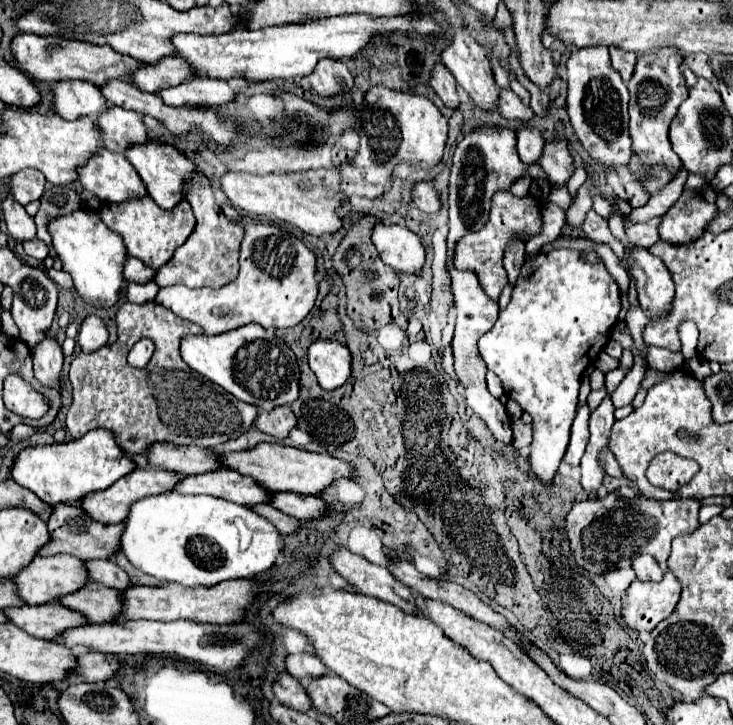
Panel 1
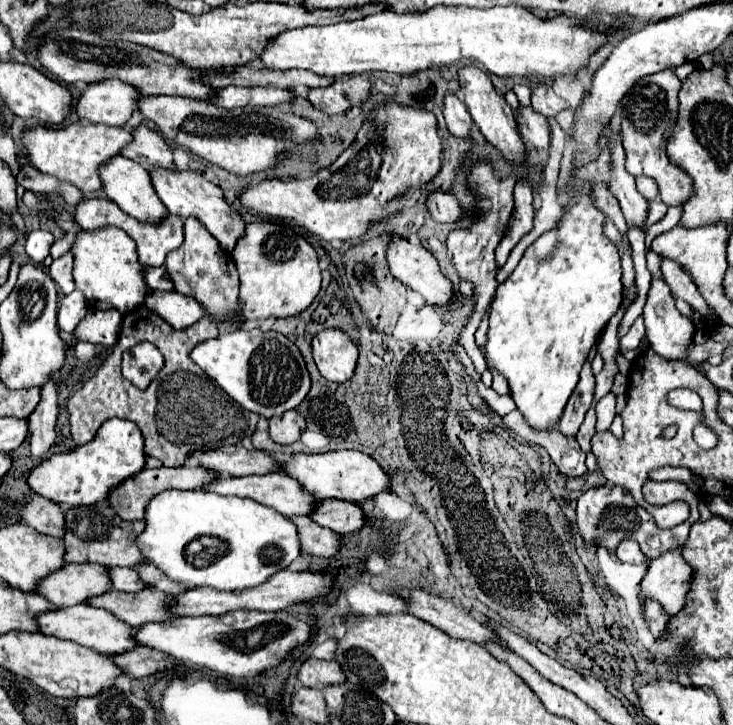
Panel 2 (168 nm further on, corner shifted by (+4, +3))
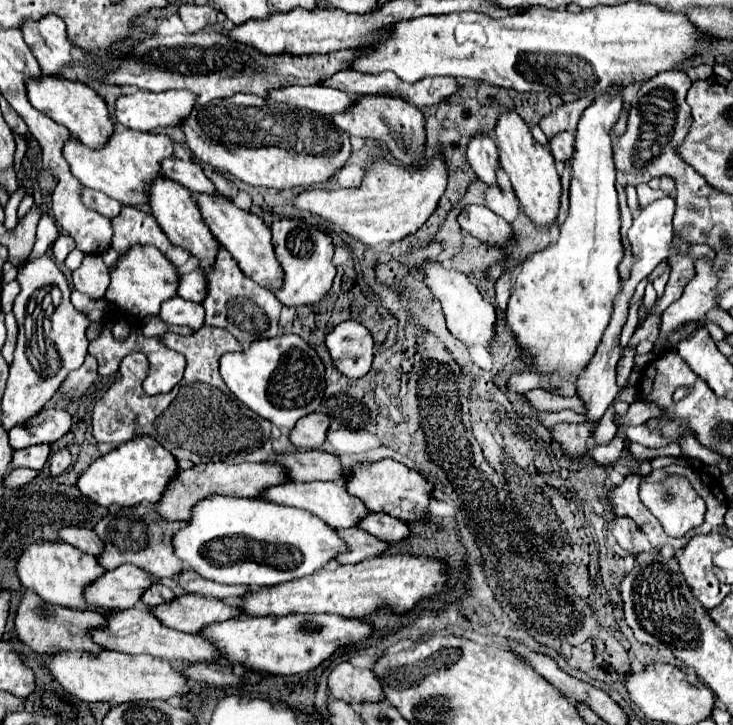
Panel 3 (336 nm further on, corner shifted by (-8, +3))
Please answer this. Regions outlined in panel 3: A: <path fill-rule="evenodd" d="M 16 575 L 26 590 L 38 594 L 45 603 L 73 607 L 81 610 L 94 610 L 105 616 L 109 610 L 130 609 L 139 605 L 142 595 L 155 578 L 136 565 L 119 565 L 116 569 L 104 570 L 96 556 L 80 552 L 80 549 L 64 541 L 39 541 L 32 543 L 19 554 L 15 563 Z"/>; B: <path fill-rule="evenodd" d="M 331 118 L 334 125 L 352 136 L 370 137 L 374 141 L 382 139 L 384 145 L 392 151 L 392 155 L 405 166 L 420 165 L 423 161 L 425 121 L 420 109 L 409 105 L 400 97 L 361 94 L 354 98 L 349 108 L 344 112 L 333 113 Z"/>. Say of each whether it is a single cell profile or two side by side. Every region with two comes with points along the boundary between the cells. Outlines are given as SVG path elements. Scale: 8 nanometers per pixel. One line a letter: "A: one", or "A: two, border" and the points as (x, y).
A: two, border (105, 571), (89, 584), (82, 594), (92, 606), (108, 610)
B: one

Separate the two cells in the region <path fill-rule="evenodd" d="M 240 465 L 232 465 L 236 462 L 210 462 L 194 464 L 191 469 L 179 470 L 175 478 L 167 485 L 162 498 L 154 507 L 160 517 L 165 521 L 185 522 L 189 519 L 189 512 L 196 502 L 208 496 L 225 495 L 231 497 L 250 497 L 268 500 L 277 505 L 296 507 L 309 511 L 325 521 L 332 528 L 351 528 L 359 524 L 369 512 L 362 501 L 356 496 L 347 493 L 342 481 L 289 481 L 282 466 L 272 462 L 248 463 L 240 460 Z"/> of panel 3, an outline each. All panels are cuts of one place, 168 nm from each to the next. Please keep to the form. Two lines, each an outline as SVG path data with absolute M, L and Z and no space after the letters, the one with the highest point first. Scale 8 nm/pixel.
M240 460L240 465L232 465L236 462L210 462L194 464L191 469L179 470L175 478L167 485L162 498L154 507L160 517L165 521L185 522L189 519L189 512L196 502L208 496L225 495L231 497L259 498L262 490L273 485L280 485L289 480L282 466L272 462L248 463Z
M286 480L285 483L273 485L273 487L262 490L260 498L271 503L277 503L277 505L296 507L309 511L312 515L316 515L316 517L325 521L328 526L332 526L334 530L354 527L369 512L362 501L359 501L356 496L347 493L342 481L299 482Z

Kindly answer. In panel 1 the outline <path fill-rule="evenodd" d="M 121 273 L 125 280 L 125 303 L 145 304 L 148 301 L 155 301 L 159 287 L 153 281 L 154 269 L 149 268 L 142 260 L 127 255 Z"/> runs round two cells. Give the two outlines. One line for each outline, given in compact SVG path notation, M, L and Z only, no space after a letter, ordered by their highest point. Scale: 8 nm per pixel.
M127 255L124 259L121 273L124 277L125 284L137 282L146 284L153 281L155 270L149 268L142 260L134 256Z
M151 281L146 284L129 282L124 286L123 298L125 303L145 304L148 301L155 301L159 287L156 282Z

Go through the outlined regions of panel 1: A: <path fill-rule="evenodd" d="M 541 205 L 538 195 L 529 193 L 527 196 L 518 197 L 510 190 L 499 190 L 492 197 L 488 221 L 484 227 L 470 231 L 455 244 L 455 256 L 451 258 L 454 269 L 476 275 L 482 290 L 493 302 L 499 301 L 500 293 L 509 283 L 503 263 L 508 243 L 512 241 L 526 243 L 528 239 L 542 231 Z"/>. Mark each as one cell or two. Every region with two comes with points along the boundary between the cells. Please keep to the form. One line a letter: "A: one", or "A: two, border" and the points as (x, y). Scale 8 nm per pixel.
A: one

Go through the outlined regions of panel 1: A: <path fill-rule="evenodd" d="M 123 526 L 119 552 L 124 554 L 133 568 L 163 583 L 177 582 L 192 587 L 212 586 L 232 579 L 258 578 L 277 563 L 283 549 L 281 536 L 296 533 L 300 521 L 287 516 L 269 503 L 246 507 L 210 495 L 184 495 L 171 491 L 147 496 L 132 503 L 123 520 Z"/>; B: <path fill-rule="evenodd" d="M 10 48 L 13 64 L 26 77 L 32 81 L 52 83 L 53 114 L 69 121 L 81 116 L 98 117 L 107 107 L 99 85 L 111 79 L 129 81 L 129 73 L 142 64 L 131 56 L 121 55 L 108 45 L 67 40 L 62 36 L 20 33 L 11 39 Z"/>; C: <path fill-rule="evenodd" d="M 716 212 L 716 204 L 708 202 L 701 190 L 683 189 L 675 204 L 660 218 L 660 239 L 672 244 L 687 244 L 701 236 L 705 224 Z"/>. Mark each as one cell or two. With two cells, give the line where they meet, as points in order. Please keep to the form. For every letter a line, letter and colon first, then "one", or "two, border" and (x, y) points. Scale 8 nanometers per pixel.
A: two, border (248, 508), (267, 519), (278, 531), (280, 537)
B: two, border (52, 83), (62, 79), (85, 79), (98, 85)
C: one

